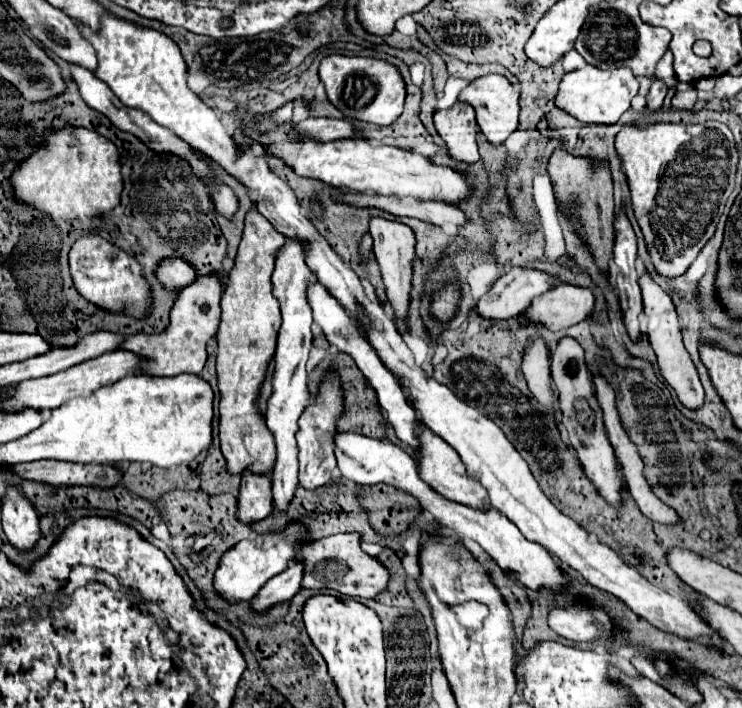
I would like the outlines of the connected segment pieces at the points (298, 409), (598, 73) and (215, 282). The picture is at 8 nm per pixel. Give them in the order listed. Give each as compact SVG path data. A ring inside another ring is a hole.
M287 240L275 258L275 272L273 272L273 292L275 298L281 304L281 316L283 324L279 328L277 336L277 350L275 350L275 378L273 378L273 396L267 402L267 428L275 436L277 444L277 462L273 468L273 498L275 498L275 510L285 510L287 504L293 498L295 486L297 486L297 420L305 406L309 404L307 396L307 358L313 342L311 334L311 322L313 312L307 300L307 288L315 282L315 272L307 268L307 262L303 260L303 240Z
M585 66L581 70L569 72L559 86L557 106L573 114L577 120L585 124L613 124L621 118L621 114L631 106L633 96L637 96L639 80L633 76L629 68L617 70L599 70L595 66Z
M211 272L207 276L201 276L191 286L183 288L179 296L173 302L173 308L169 312L169 324L159 334L133 334L127 336L127 340L121 344L121 348L127 348L143 358L147 358L145 372L151 376L177 376L183 372L199 374L203 370L203 364L207 360L207 342L217 334L219 328L219 298L223 294L223 278L217 272Z

